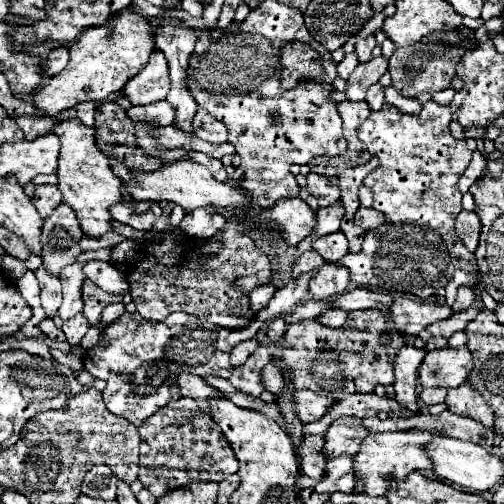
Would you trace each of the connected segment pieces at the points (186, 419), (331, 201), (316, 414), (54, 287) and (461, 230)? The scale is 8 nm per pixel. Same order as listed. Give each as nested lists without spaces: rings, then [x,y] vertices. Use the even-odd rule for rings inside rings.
[[[182,397],[174,403],[168,403],[162,411],[154,413],[140,425],[140,473],[138,479],[142,481],[144,489],[148,489],[154,497],[164,497],[168,491],[190,485],[194,481],[222,481],[226,475],[232,475],[238,471],[238,459],[220,431],[220,427],[212,421],[210,415],[202,413],[190,397]]]
[[[308,173],[308,185],[306,189],[318,197],[320,207],[336,205],[340,203],[340,187],[338,187],[338,177],[326,177],[318,173]]]
[[[310,389],[306,391],[296,391],[294,397],[294,407],[296,407],[296,413],[302,421],[316,421],[320,419],[322,415],[328,413],[330,405],[334,405],[334,397],[332,395],[318,395]]]
[[[40,267],[36,273],[36,279],[40,283],[40,299],[42,299],[42,307],[46,311],[48,317],[54,317],[60,301],[62,301],[62,285],[56,277],[52,277],[44,267]]]
[[[460,211],[456,217],[456,235],[462,239],[468,251],[476,251],[480,237],[480,219],[474,211]]]

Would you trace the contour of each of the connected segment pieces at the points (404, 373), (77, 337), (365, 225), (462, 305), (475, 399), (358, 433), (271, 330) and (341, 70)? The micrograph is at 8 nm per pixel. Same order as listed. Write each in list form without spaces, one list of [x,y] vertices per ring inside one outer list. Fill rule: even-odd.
[[[402,345],[396,353],[394,359],[394,389],[396,389],[396,399],[404,407],[404,415],[408,417],[408,411],[418,411],[420,399],[418,399],[418,381],[416,381],[416,371],[420,361],[424,359],[426,349],[418,349],[414,345]]]
[[[80,313],[80,315],[72,317],[72,319],[68,319],[68,321],[62,325],[62,331],[64,331],[66,341],[68,341],[70,345],[80,345],[80,341],[82,341],[82,337],[86,335],[88,327],[90,327],[88,321],[84,321],[84,315]]]
[[[360,207],[360,209],[356,211],[356,215],[354,215],[354,221],[356,221],[364,231],[372,231],[372,229],[378,229],[378,227],[386,221],[386,217],[384,217],[384,213],[380,213],[380,211],[372,209],[372,207]]]
[[[458,287],[458,295],[456,295],[456,301],[454,301],[454,305],[452,305],[454,313],[468,309],[472,303],[474,303],[472,287]]]
[[[464,383],[464,385],[456,387],[456,389],[448,389],[446,405],[448,405],[448,411],[452,411],[456,415],[476,419],[488,429],[494,427],[492,409],[486,405],[486,401],[480,397],[480,393],[470,389],[468,383]]]
[[[340,417],[326,431],[322,453],[326,459],[334,459],[340,455],[354,455],[364,437],[368,437],[368,431],[362,427],[360,419]]]
[[[280,316],[275,318],[270,323],[266,334],[269,337],[270,341],[272,341],[272,343],[278,343],[278,341],[280,341],[280,339],[284,337],[287,328],[288,328],[287,322],[283,317]]]
[[[350,53],[350,55],[346,55],[340,63],[338,63],[338,77],[342,77],[344,81],[350,77],[350,73],[356,69],[356,65],[358,65],[360,61],[358,61],[358,57],[356,57],[356,53]]]

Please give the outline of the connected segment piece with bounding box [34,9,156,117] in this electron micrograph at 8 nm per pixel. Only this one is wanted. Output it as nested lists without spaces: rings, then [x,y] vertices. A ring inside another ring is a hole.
[[[122,11],[112,17],[112,27],[98,25],[84,29],[80,39],[70,45],[70,61],[66,69],[46,81],[34,95],[34,105],[44,115],[58,115],[64,109],[70,109],[82,101],[100,101],[112,93],[118,93],[128,79],[144,69],[150,53],[156,49],[152,25],[146,17],[136,11]]]

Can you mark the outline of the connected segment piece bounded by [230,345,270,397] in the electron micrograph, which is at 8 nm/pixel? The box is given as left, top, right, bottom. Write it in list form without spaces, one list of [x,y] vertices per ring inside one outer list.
[[[258,345],[256,351],[246,359],[246,363],[238,365],[234,371],[232,371],[232,377],[230,377],[230,383],[252,395],[252,397],[258,397],[262,391],[264,391],[264,385],[260,383],[260,369],[270,361],[270,355],[268,355],[268,349],[264,345]]]

